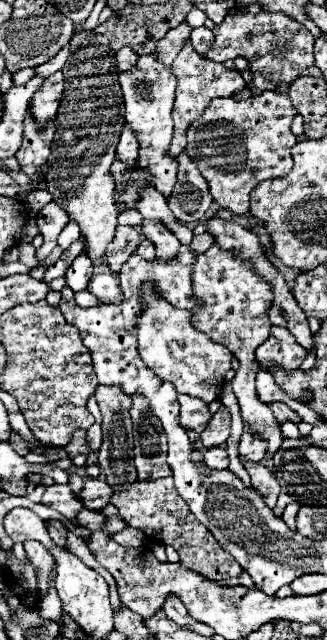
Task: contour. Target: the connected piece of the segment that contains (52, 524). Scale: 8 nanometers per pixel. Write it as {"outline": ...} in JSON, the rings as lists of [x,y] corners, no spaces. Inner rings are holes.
{"outline":[[[47,520],[47,530],[51,538],[57,542],[57,546],[65,546],[67,542],[67,528],[59,520]]]}

